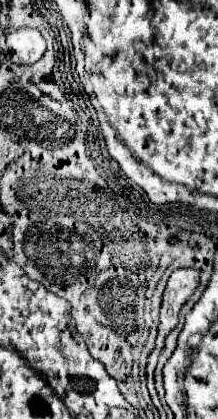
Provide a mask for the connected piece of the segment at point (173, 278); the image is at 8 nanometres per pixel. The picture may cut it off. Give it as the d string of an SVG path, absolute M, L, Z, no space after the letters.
M184 268L184 270L174 270L170 274L168 284L162 294L156 348L150 352L150 356L146 360L146 384L150 384L150 378L154 378L154 366L164 348L164 338L178 324L178 310L186 304L186 300L192 296L196 286L198 286L198 270Z

